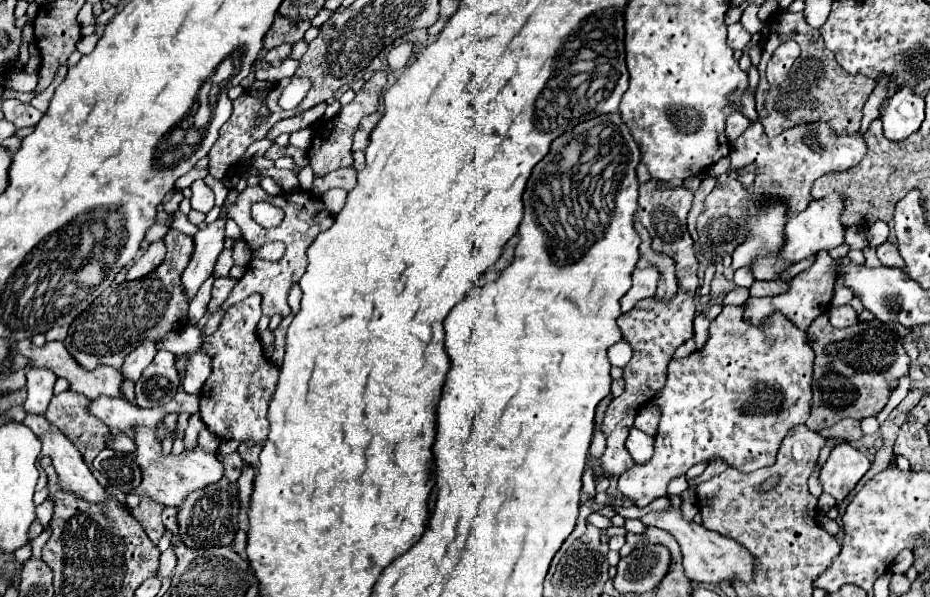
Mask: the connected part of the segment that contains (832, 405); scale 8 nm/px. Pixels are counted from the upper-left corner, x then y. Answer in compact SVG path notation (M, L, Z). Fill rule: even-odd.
M824 312L822 316L818 316L810 328L806 330L810 344L814 348L816 360L814 360L814 378L812 378L812 414L806 420L806 426L814 432L820 432L824 428L834 426L838 420L842 418L856 418L856 420L864 420L868 416L876 416L878 412L882 412L890 400L890 384L894 380L900 380L902 376L908 376L908 366L910 366L910 358L904 352L902 346L902 338L892 330L890 324L882 324L880 320L870 320L870 322L856 322L854 326L848 328L834 328L828 320L828 314Z

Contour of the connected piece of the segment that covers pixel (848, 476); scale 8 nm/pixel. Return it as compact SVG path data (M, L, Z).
M850 444L832 448L826 464L820 470L820 484L824 492L832 494L836 502L842 502L868 472L870 460Z

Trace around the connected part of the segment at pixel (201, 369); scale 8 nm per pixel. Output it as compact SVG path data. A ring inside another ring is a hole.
M204 350L198 352L190 352L190 364L188 364L188 374L186 374L186 382L184 382L184 390L190 394L198 394L202 384L206 382L206 378L210 376L210 358L206 356Z

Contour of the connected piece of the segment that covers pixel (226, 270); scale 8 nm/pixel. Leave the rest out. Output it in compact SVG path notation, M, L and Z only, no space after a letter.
M224 248L222 254L218 256L218 262L214 266L214 278L220 278L220 276L228 276L230 274L230 268L234 266L234 260L232 260L232 250L230 248Z

